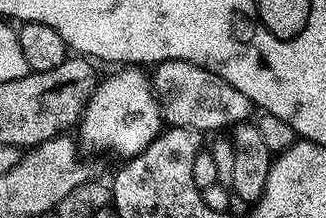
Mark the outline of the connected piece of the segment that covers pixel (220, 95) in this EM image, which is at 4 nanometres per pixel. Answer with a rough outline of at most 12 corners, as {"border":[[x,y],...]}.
{"border":[[164,61],[171,125],[226,130],[252,116],[250,99],[221,75]]}

